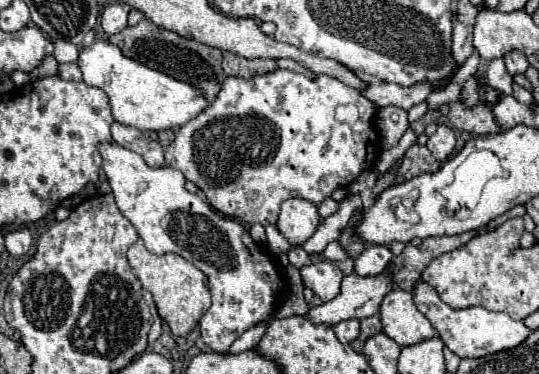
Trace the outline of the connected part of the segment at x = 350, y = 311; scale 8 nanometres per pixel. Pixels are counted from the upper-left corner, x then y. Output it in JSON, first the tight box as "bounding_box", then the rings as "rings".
{"bounding_box":[306,272,392,326],"rings":[[[388,272],[366,278],[358,274],[348,274],[342,280],[340,294],[330,302],[310,308],[306,316],[314,324],[330,324],[330,326],[350,318],[368,318],[378,314],[378,306],[390,290],[392,280]]]}

